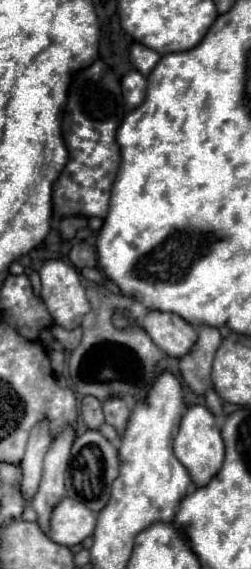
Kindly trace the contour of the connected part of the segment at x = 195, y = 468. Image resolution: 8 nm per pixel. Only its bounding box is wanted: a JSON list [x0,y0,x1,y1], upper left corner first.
[174,405,224,487]

